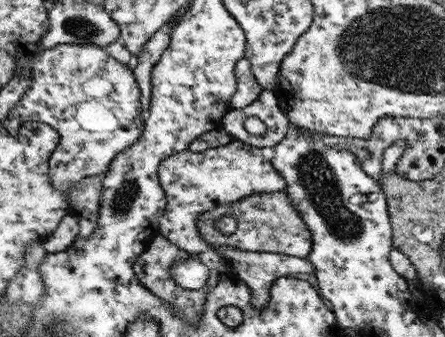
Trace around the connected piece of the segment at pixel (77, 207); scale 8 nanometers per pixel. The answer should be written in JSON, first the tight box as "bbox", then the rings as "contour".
{"bbox":[68,177,106,237],"contour":[[[92,177],[84,184],[73,189],[68,197],[72,206],[71,213],[79,219],[81,236],[92,237],[101,228],[101,207],[103,193],[106,193],[106,177]]]}

